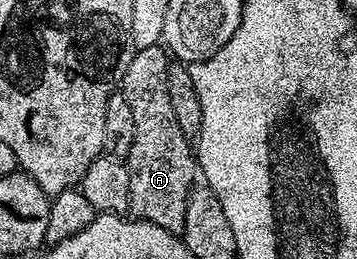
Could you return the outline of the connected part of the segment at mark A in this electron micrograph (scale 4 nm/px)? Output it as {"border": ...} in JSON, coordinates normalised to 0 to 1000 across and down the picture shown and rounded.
{"border":[[[451,170],[381,189],[345,286],[333,347],[356,378],[367,440],[378,452],[378,548],[367,548],[356,606],[367,672],[361,819],[381,846],[507,903],[518,888],[524,764],[546,722],[541,691],[555,691],[557,653],[532,529],[513,517],[468,363],[476,243],[476,205]]]}

